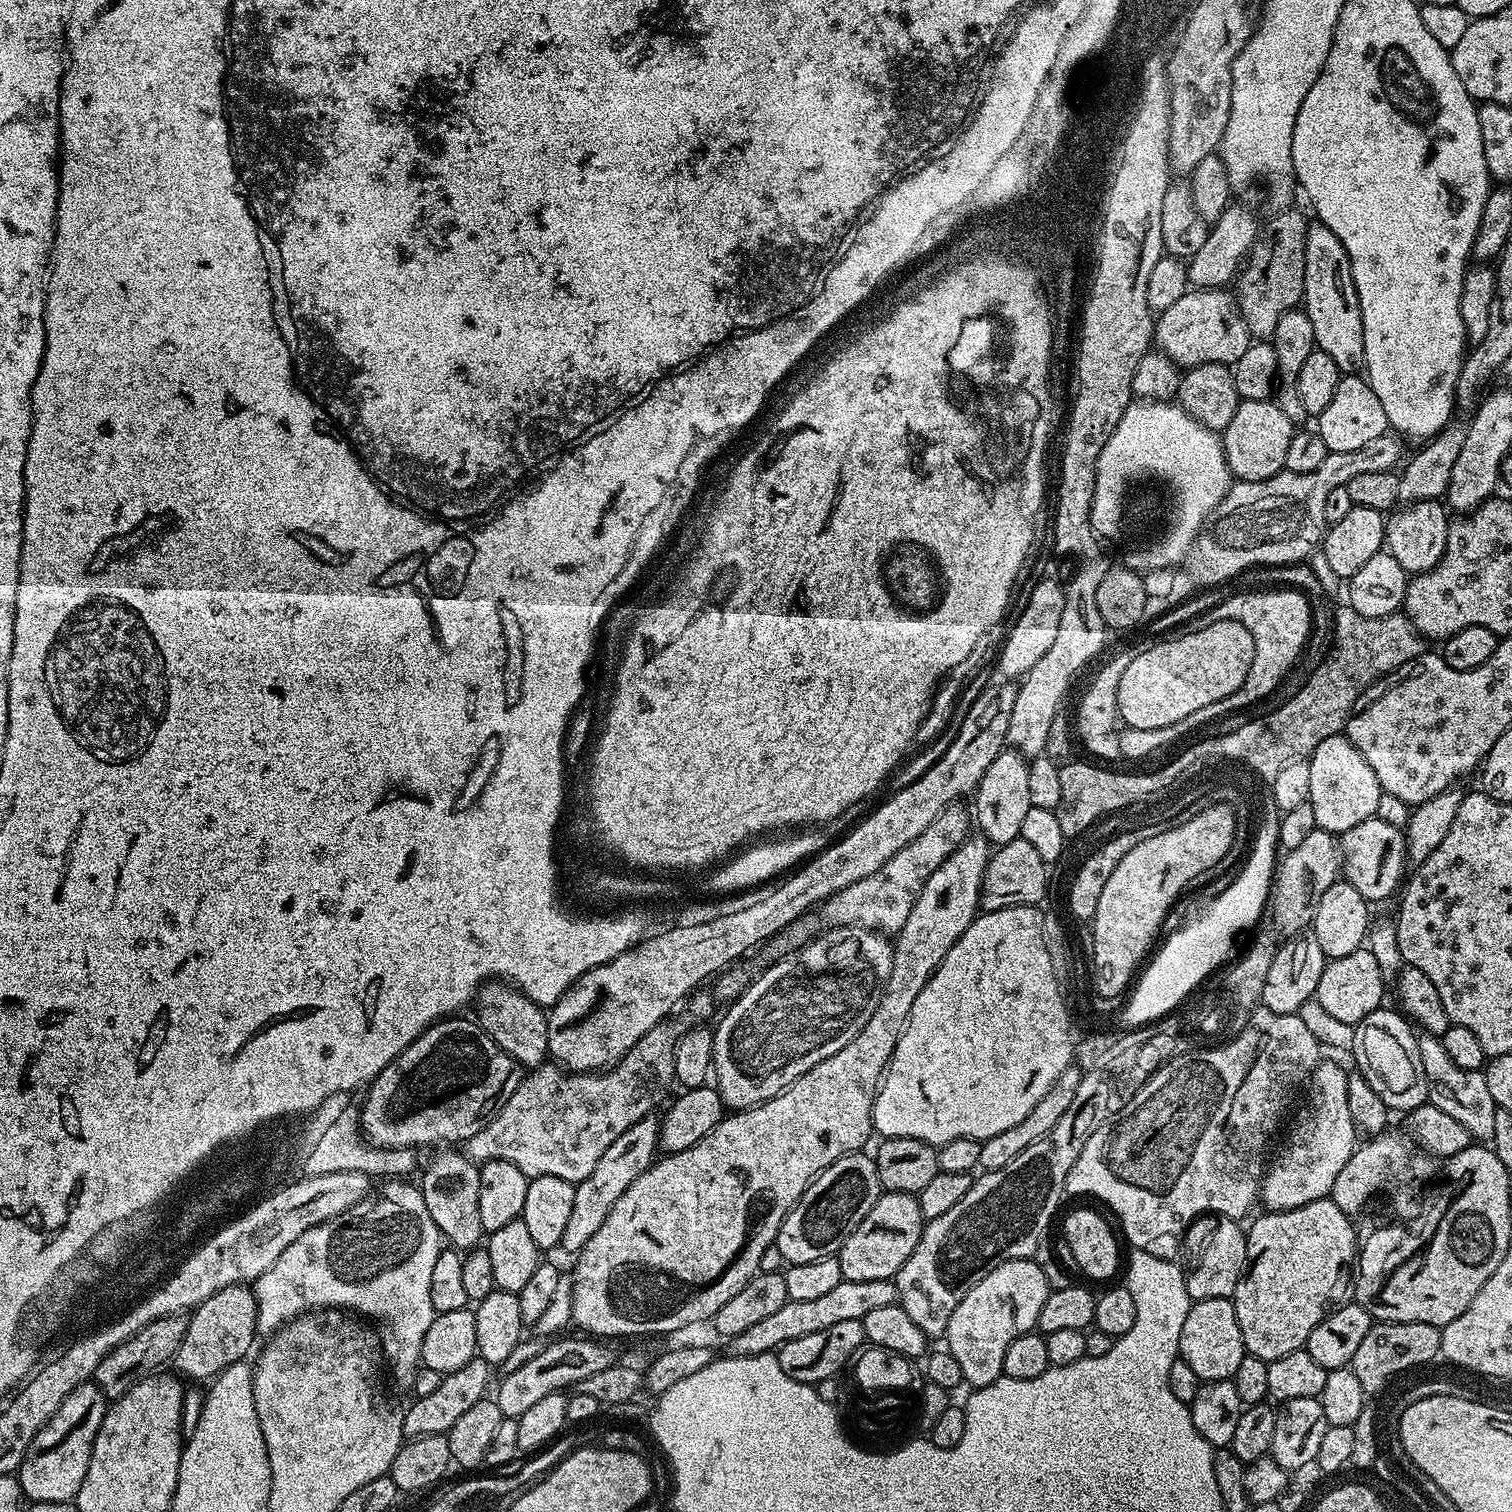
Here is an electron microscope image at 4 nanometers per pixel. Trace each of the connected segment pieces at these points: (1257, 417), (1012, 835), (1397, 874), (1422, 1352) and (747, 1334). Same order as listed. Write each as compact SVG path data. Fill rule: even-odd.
M1241 400L1230 426L1222 433L1224 457L1233 477L1237 481L1258 482L1285 471L1286 450L1293 431L1290 418L1272 400Z
M1005 750L998 754L998 758L994 758L994 762L990 762L990 766L986 766L986 774L982 774L980 785L976 787L974 793L976 799L976 816L974 812L974 824L978 827L979 835L988 841L989 845L999 846L1001 844L1009 844L1011 840L1017 839L1022 830L1022 821L1025 818L1026 810L1030 810L1033 806L1030 802L1030 789L1028 782L1028 760L1021 756L1015 750Z
M1373 818L1358 822L1358 826L1339 833L1338 839L1342 853L1343 879L1347 880L1350 886L1354 886L1354 890L1358 890L1364 900L1375 902L1397 895L1406 876L1404 867L1409 867L1410 864L1408 847L1401 829L1390 826L1390 822Z
M1422 1322L1373 1323L1366 1338L1362 1338L1358 1345L1358 1350L1354 1350L1350 1365L1352 1372L1358 1374L1358 1382L1362 1382L1364 1393L1378 1391L1391 1376L1407 1368L1416 1368L1419 1364L1428 1364L1432 1359L1437 1359L1440 1356L1440 1333L1441 1329Z
M840 1280L838 1286L834 1286L823 1296L807 1302L794 1302L789 1300L786 1306L782 1306L775 1314L770 1314L755 1326L742 1330L742 1334L731 1337L730 1348L733 1356L757 1356L763 1352L775 1353L786 1342L794 1338L803 1338L805 1334L814 1334L818 1330L826 1330L829 1326L835 1326L837 1322L850 1322L851 1320L863 1320L870 1310L878 1310L881 1306L890 1306L897 1303L896 1281L867 1280L866 1282L854 1282L853 1280Z

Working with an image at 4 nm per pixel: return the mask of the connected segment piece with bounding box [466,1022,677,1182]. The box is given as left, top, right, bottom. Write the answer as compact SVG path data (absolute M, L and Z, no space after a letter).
M661 1022L649 1030L611 1070L595 1072L569 1072L552 1062L545 1062L533 1068L521 1079L520 1084L506 1098L499 1112L474 1138L466 1142L469 1160L505 1160L512 1162L522 1174L527 1176L549 1176L579 1182L594 1170L598 1158L618 1139L626 1134L645 1116L655 1113L660 1103L665 1103L664 1095L676 1080L676 1041L668 1022Z

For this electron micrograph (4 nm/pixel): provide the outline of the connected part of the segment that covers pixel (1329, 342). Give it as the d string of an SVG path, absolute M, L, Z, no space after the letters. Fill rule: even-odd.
M1319 222L1309 223L1305 236L1305 288L1302 299L1302 310L1310 318L1310 326L1314 326L1316 348L1330 354L1330 359L1344 374L1360 374L1364 372L1366 358L1366 342L1362 326L1362 306L1358 302L1358 290L1354 286L1354 274L1350 270L1350 258L1342 242L1338 242L1338 234Z

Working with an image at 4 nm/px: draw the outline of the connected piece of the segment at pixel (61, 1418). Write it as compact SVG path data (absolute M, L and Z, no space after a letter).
M95 1382L78 1386L66 1398L66 1402L56 1404L54 1418L50 1418L50 1422L38 1430L18 1469L20 1488L29 1501L38 1504L75 1501L86 1478L94 1438L98 1438L98 1430L102 1426L102 1418L108 1413L108 1406L104 1391Z

